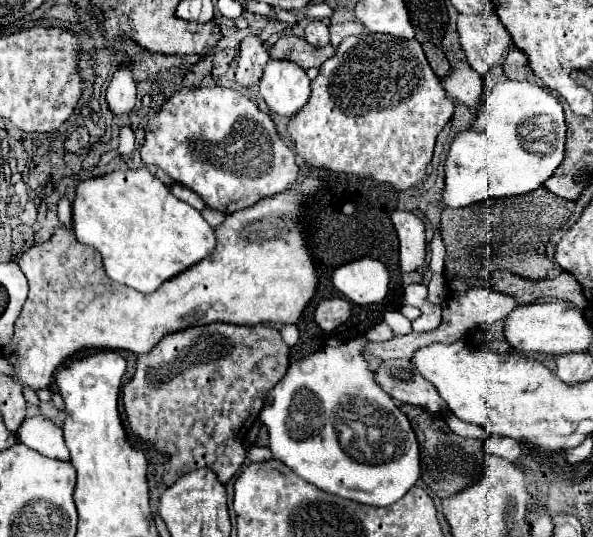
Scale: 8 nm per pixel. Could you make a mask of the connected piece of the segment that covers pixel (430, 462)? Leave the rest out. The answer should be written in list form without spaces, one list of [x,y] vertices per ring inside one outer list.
[[[402,404],[400,410],[410,420],[412,428],[416,430],[416,438],[420,444],[420,466],[422,466],[422,480],[432,488],[432,492],[438,498],[448,498],[472,482],[476,482],[482,476],[482,470],[486,468],[486,454],[484,444],[474,438],[460,438],[454,432],[450,432],[446,418],[442,414],[430,414],[424,408],[414,408],[408,404]]]

